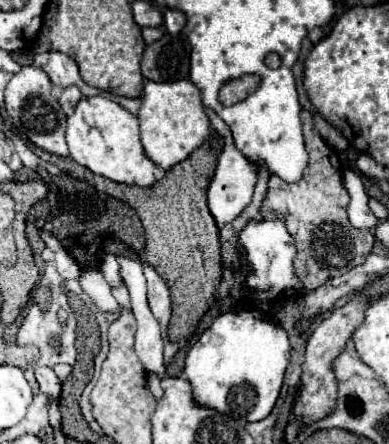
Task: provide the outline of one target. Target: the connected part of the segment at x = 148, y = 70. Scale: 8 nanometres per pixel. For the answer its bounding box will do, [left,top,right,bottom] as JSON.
[142,33,190,81]

